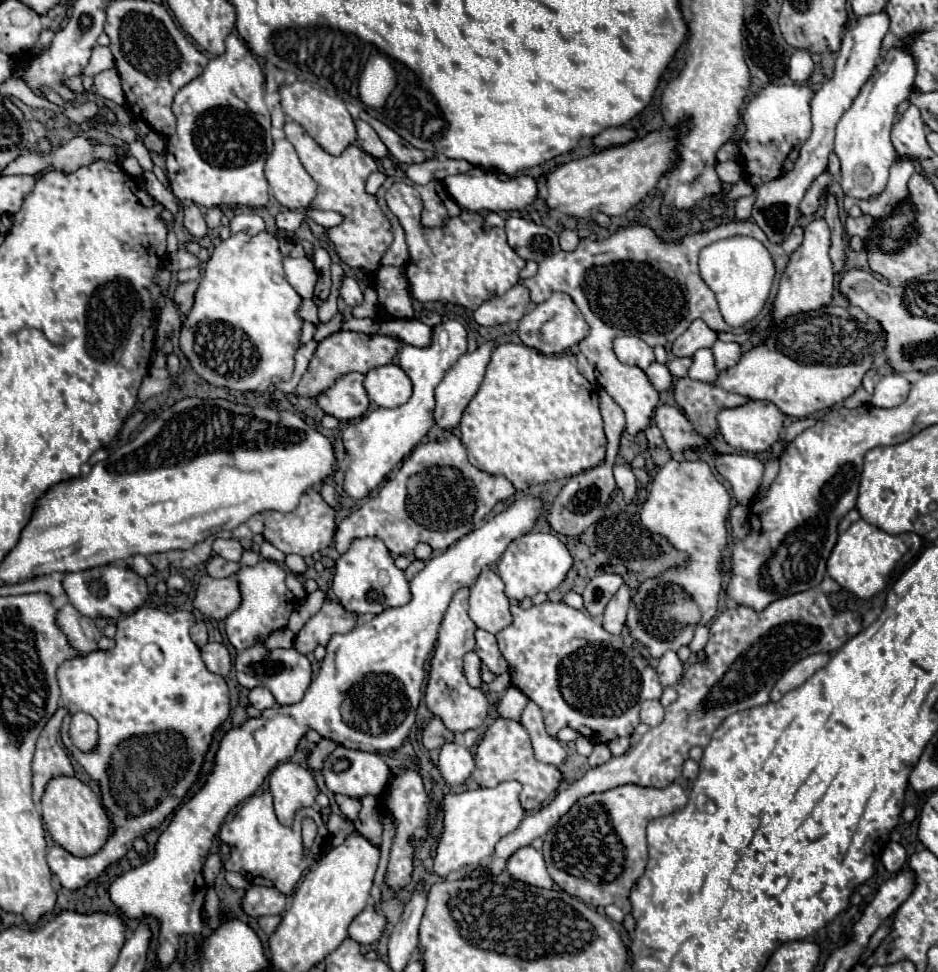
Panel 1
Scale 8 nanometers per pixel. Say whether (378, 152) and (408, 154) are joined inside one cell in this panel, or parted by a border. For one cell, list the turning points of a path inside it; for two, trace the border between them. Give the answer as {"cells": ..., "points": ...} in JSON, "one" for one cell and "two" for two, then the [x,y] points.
{"cells":"two","points":[[360,118],[375,129],[381,141],[387,146],[390,156]]}

